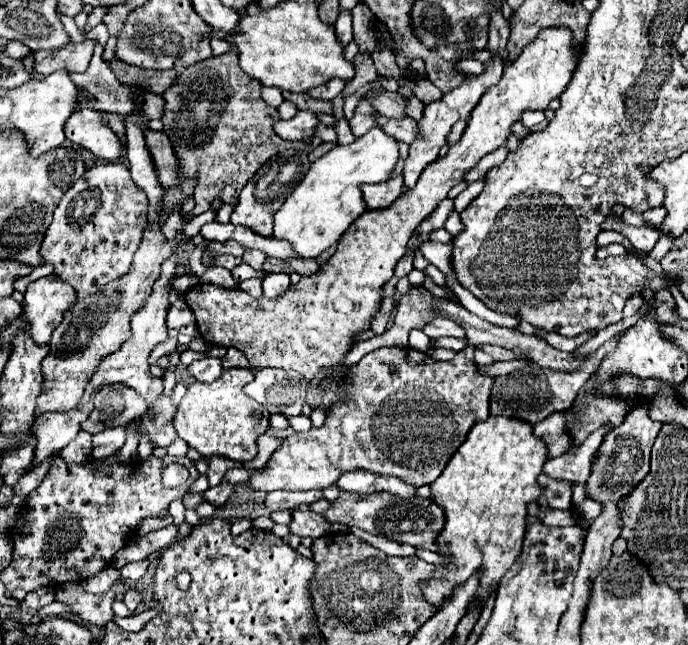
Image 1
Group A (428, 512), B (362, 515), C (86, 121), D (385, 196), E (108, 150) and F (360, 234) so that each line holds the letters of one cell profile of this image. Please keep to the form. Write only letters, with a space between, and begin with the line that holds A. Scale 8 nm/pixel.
A B
C E
D
F

